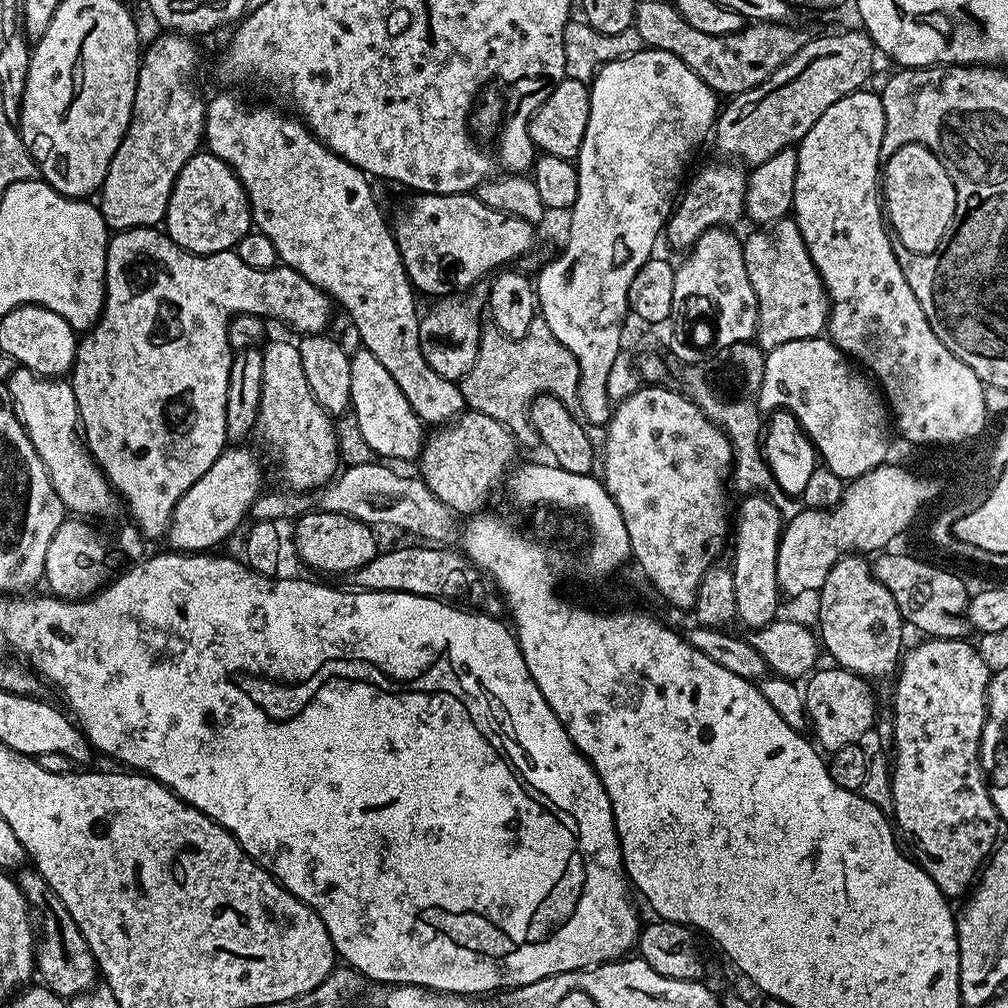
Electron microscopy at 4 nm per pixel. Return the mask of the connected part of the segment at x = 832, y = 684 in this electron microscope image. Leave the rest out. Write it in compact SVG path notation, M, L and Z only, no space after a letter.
M839 666L831 667L817 667L807 677L808 685L803 685L802 688L806 720L810 728L812 724L811 735L815 743L828 754L837 752L842 746L860 744L863 736L873 731L878 719L876 696L872 693L873 685L849 669Z

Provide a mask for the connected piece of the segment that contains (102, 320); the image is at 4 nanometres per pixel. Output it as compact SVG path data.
M159 227L129 228L120 230L109 239L106 254L106 274L104 275L104 308L100 318L79 337L76 350L76 360L70 371L70 383L74 390L74 398L80 415L79 427L82 429L82 439L92 454L96 465L108 477L108 483L118 493L119 499L128 503L128 512L137 528L144 530L167 525L172 518L176 503L214 466L217 458L223 454L228 444L226 436L226 394L230 383L230 370L234 349L228 344L228 323L233 316L258 316L269 321L281 320L288 328L293 328L299 334L320 334L325 331L328 319L332 316L333 301L318 286L306 282L302 274L292 268L277 266L266 270L254 270L254 266L246 266L242 258L238 258L235 250L215 252L209 256L199 256L193 252L182 250L168 237L167 232Z

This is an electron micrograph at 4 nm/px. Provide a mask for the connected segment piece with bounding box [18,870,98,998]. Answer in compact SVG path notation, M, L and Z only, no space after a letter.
M21 871L18 883L38 929L34 968L38 976L44 979L41 980L43 987L48 988L54 995L65 998L73 998L88 991L98 980L96 959L82 930L74 922L74 918L70 918L70 910L66 910L62 898L54 894L54 890L48 885L46 878L42 878L40 872Z

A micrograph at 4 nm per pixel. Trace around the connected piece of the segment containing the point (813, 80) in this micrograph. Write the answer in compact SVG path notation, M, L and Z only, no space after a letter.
M863 30L857 32L840 32L837 36L820 36L810 38L794 54L794 58L787 60L775 74L766 78L758 86L754 86L745 92L739 92L727 101L728 105L723 105L722 111L717 115L714 125L714 140L716 136L716 148L720 152L725 152L725 157L735 158L748 166L755 166L766 162L766 158L774 158L784 148L799 145L800 139L842 98L846 98L852 92L859 92L865 87L868 75L872 72L872 63L878 57L878 49L873 44L868 33Z

